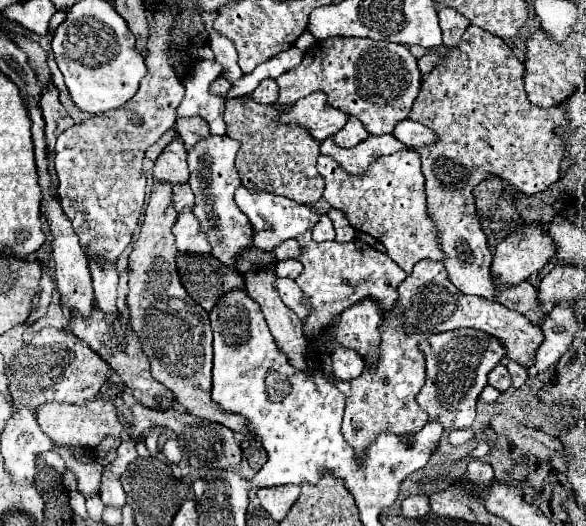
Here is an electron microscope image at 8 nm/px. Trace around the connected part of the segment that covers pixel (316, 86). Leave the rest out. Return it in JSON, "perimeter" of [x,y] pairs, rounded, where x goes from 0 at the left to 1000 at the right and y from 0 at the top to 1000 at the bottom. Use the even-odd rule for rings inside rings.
{"perimeter":[[[556,72],[526,91],[512,125],[474,144],[471,160],[478,167],[474,198],[495,202],[532,175],[553,175],[570,205],[608,221],[631,255],[648,259],[696,224],[717,171],[717,133],[710,110],[686,84],[635,72]]]}

